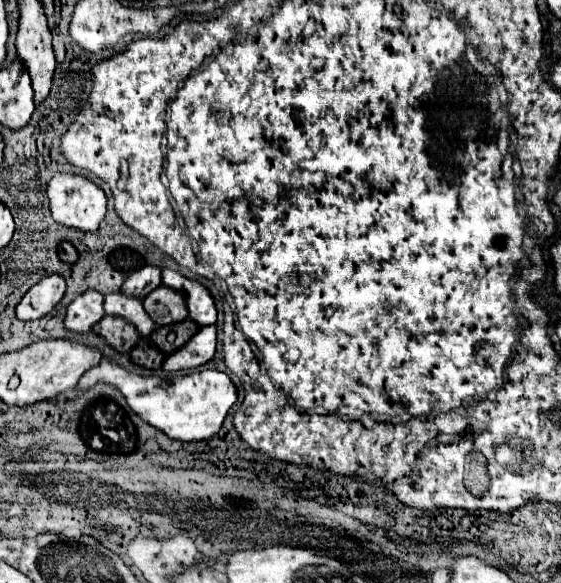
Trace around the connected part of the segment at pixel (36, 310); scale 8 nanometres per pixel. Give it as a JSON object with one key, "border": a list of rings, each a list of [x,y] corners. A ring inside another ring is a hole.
{"border":[[[51,274],[49,278],[43,278],[19,302],[17,318],[39,320],[47,316],[55,308],[55,304],[59,304],[63,294],[65,294],[65,280],[59,274]]]}

